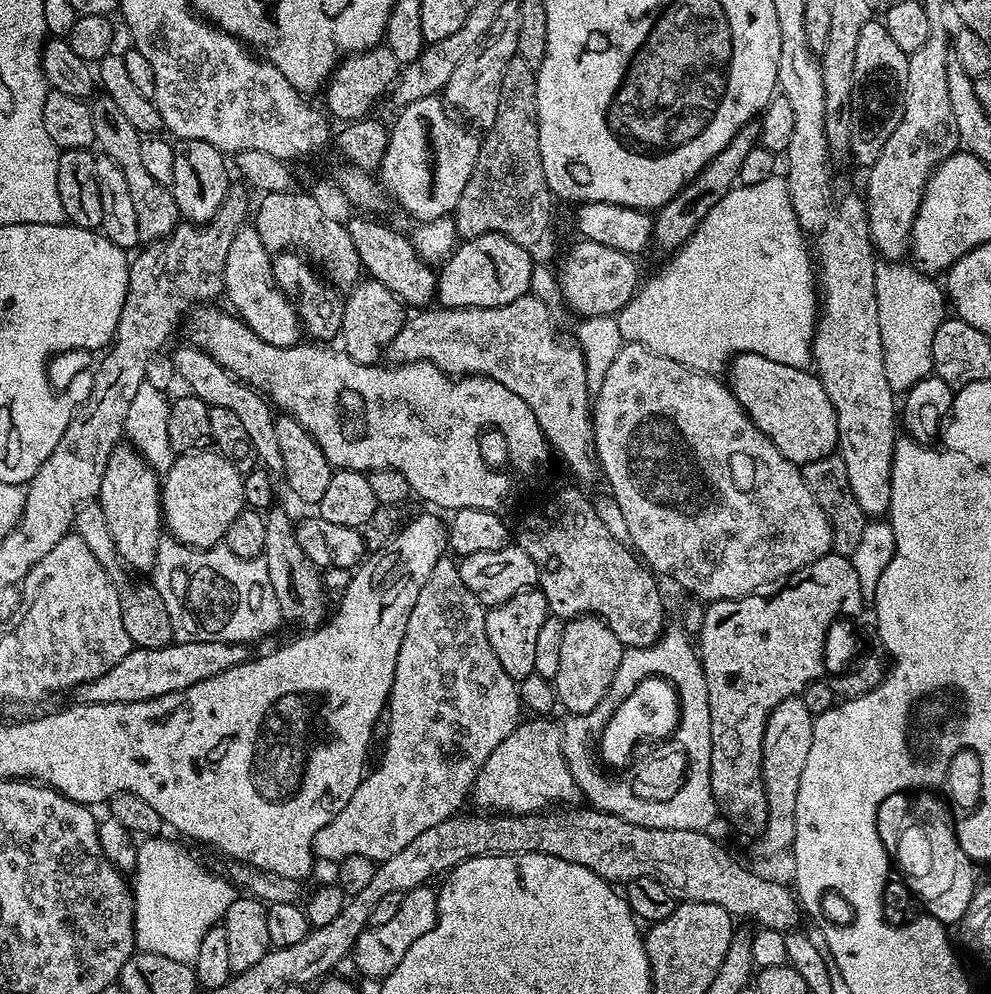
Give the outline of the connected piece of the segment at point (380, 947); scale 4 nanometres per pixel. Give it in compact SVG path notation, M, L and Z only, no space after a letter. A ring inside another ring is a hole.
M421 886L403 893L394 918L390 918L390 922L386 922L382 926L368 927L358 938L354 949L354 960L356 956L356 968L360 971L361 977L383 978L389 976L394 970L394 966L398 966L398 962L402 962L406 950L410 950L410 946L414 946L414 942L418 942L418 938L422 938L422 934L426 934L436 925L437 893L433 889L431 892L430 889L431 887Z

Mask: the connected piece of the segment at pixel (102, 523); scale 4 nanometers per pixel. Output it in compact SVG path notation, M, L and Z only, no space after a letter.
M98 502L85 504L76 513L74 532L75 535L82 538L82 542L86 542L86 546L90 546L90 554L94 554L94 558L98 558L98 562L104 567L106 574L119 590L122 626L126 626L126 634L130 634L130 642L138 648L165 648L168 644L173 643L174 633L170 614L166 610L166 602L162 602L162 594L158 594L156 585L151 582L143 584L140 581L143 579L140 578L128 580L129 573L126 571L126 565L118 554L114 538L110 536L110 526L106 526L106 514L102 514L102 506Z

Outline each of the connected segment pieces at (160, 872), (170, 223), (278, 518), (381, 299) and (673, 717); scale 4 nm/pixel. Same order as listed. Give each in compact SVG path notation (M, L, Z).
M144 838L136 845L136 867L134 869L134 877L136 876L136 884L134 880L134 899L136 901L136 946L141 952L153 952L154 954L162 954L162 958L174 958L178 962L195 961L198 954L198 946L202 946L202 938L212 928L217 927L223 921L226 910L231 906L233 900L237 899L238 892L235 887L227 879L225 881L220 876L215 876L212 872L207 872L202 868L198 861L191 856L184 848L179 848L176 844L171 844L165 838Z
M100 94L91 101L92 117L94 118L94 138L96 139L95 147L101 153L110 158L114 158L114 162L118 162L118 166L122 166L122 174L126 174L126 186L130 189L130 198L134 202L134 214L138 217L138 234L141 241L145 245L156 243L158 240L165 240L166 237L176 229L177 224L181 223L182 217L178 206L174 202L174 194L171 187L162 185L158 179L146 170L142 162L142 133L134 130L133 124L122 115L120 107L114 103L114 98Z
M279 506L267 509L264 521L266 522L266 546L264 547L262 558L270 570L270 586L274 586L274 598L278 598L280 615L287 623L289 620L292 624L301 624L304 630L315 630L325 623L326 620L326 612L324 616L324 595L326 595L326 589L321 569L314 567L310 562L310 558L306 558L302 546L298 546L294 531L294 520L288 517L286 509L279 508Z
M371 278L361 279L360 283L347 293L344 300L342 330L339 334L339 339L344 340L342 351L350 358L354 358L354 362L376 364L379 356L385 355L395 335L402 330L406 319L404 311L406 311L405 303L382 282Z
M664 677L643 679L632 692L626 694L607 723L600 739L601 761L607 767L622 767L629 760L637 742L646 738L664 740L671 737L678 727L679 719L679 696L676 688Z

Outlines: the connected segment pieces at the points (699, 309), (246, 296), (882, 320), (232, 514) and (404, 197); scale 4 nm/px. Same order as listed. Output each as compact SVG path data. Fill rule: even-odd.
M777 174L766 178L766 182L754 182L754 186L740 184L732 188L730 194L726 194L726 198L722 198L718 206L711 208L706 218L702 218L695 234L673 256L676 257L665 266L664 273L657 280L641 283L632 301L621 312L616 313L615 320L627 343L641 344L643 348L649 348L654 354L662 354L662 358L670 358L696 372L709 374L719 373L720 367L723 369L732 357L740 355L741 352L758 353L762 358L770 358L774 362L782 362L786 366L795 368L807 369L812 364L812 333L816 331L818 288L814 283L814 266L810 261L809 249L806 247L806 236L800 231L800 223L790 202L788 181L783 175Z
M244 226L236 233L236 241L230 246L230 254L224 271L224 292L246 327L264 337L270 346L289 348L301 343L302 325L296 305L285 296L272 279L269 257L260 246L255 227Z
M880 262L876 266L876 301L878 302L878 326L880 327L880 337L882 338L882 350L884 351L884 365L886 366L886 382L890 382L893 393L903 394L909 388L925 378L932 372L932 343L934 342L934 334L938 330L938 326L946 319L946 292L943 287L940 288L935 284L933 277L928 274L921 274L915 267L907 268L907 263Z
M201 450L199 452L182 452L162 476L162 520L167 531L176 539L181 540L190 548L203 550L215 548L223 541L226 530L234 518L244 511L244 478L241 472L234 470L230 462L215 450Z
M439 95L419 98L401 107L398 113L400 117L390 124L388 145L378 169L383 191L387 195L389 192L416 222L455 213L458 198L462 198L462 190L476 165L481 137L457 119Z

